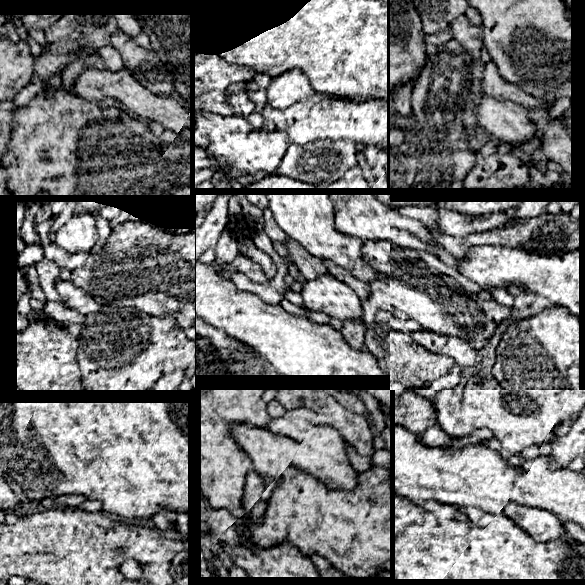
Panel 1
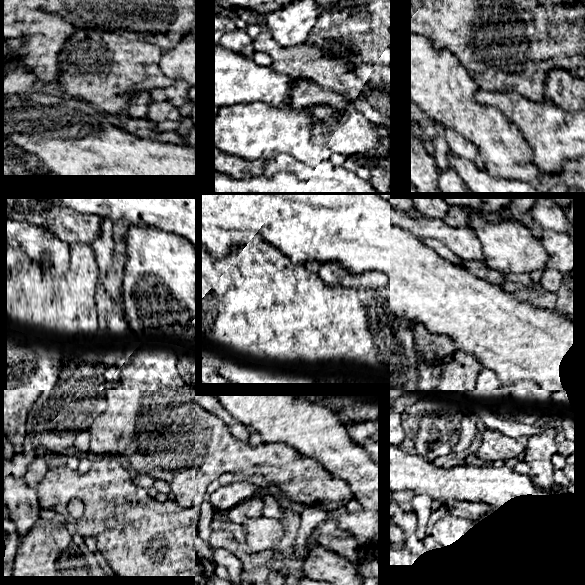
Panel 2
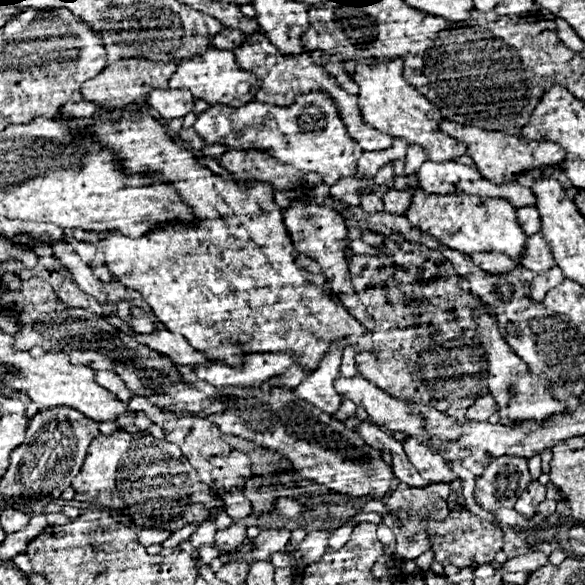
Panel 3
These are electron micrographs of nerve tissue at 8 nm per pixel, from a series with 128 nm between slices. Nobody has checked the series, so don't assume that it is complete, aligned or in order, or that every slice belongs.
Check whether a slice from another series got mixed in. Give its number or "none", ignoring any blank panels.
none

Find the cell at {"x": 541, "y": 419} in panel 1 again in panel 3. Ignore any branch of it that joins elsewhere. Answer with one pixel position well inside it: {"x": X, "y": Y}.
{"x": 311, "y": 137}

